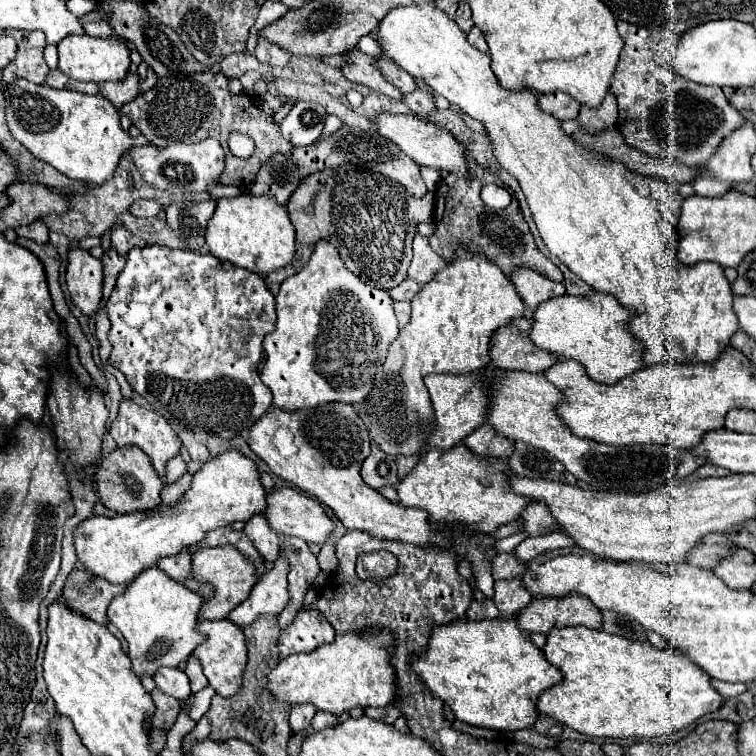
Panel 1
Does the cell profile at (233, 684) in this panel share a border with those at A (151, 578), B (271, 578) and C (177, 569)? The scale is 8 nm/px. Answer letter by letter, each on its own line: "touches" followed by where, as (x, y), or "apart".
A: touches (200, 632)
B: touches (234, 623)
C: apart

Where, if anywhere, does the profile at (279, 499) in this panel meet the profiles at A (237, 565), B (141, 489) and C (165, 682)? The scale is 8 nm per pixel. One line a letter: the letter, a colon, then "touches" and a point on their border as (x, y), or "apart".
A: apart
B: apart
C: apart

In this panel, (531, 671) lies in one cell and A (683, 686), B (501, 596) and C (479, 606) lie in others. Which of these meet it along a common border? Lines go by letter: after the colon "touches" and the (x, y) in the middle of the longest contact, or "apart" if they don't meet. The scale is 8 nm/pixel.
A: touches (554, 685)
B: touches (506, 617)
C: touches (482, 619)

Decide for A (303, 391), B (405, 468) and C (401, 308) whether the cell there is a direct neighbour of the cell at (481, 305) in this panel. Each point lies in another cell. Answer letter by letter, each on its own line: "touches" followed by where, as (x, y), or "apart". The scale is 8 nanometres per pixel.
A: touches (388, 348)
B: touches (407, 455)
C: touches (409, 318)

